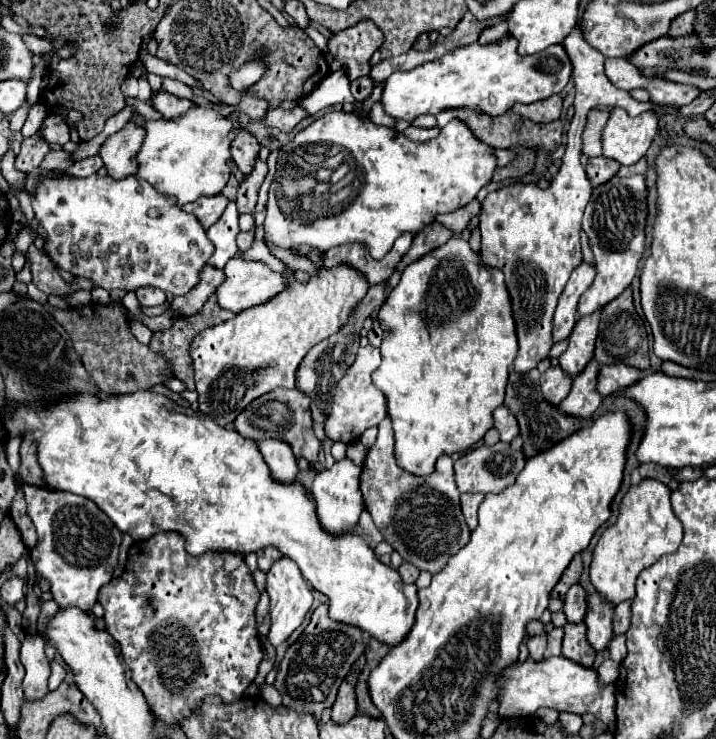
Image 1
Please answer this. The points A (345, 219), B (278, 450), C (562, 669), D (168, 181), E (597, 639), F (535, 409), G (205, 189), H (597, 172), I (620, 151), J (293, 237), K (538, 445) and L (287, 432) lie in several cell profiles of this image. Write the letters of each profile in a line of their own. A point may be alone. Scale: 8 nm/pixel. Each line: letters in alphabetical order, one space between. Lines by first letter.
A J
B
C
D G
E
F K
H
I
L

